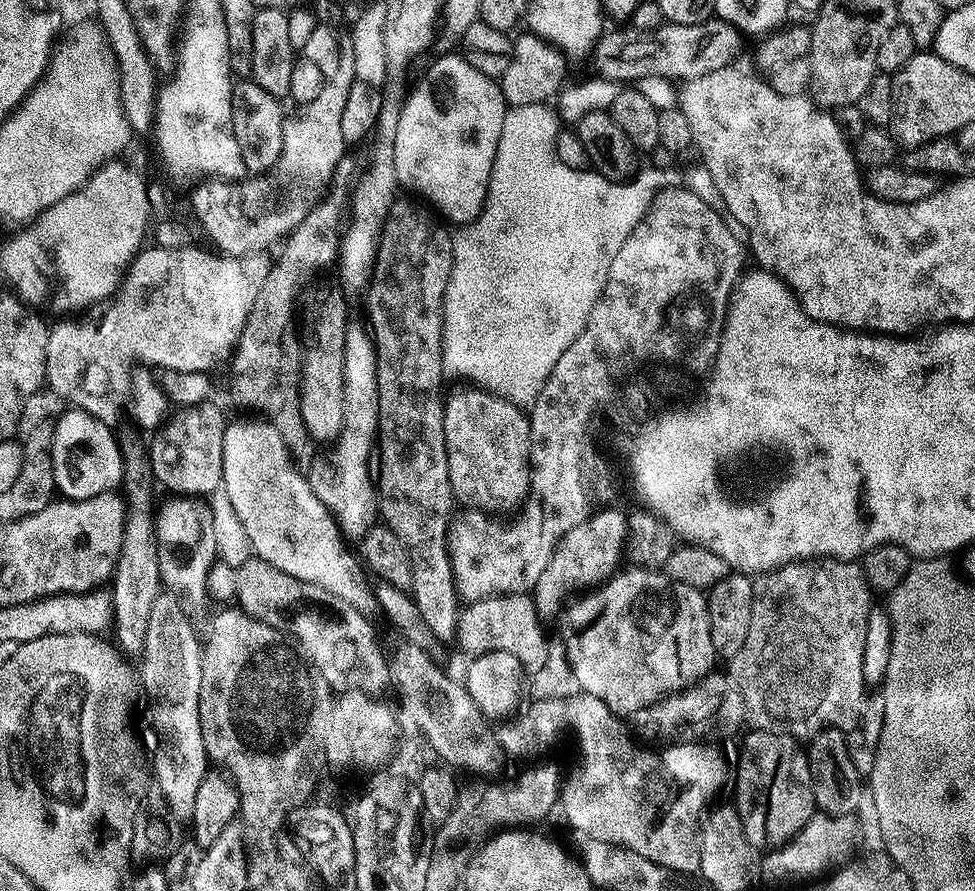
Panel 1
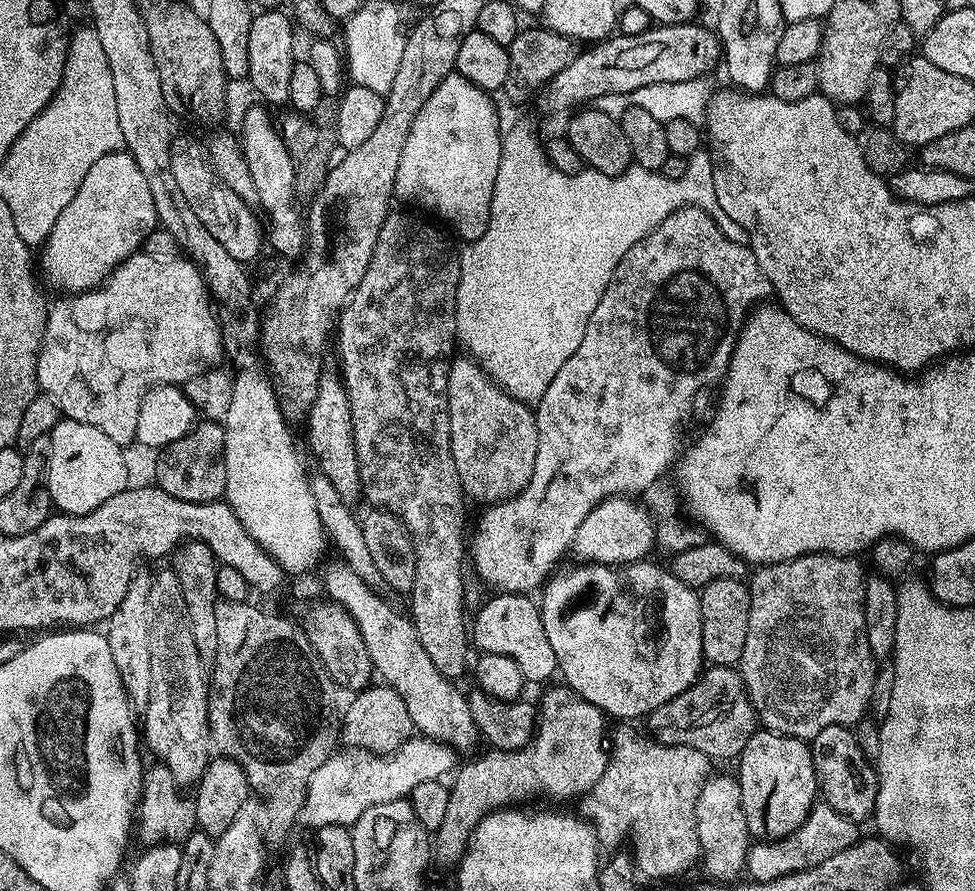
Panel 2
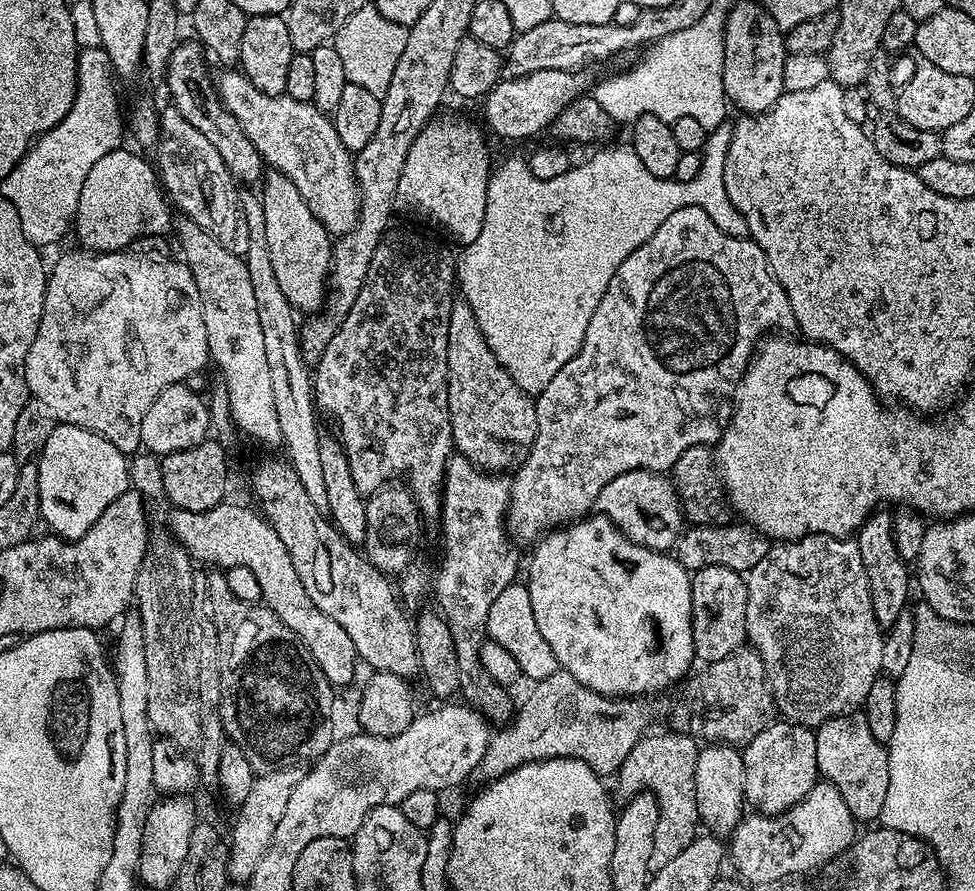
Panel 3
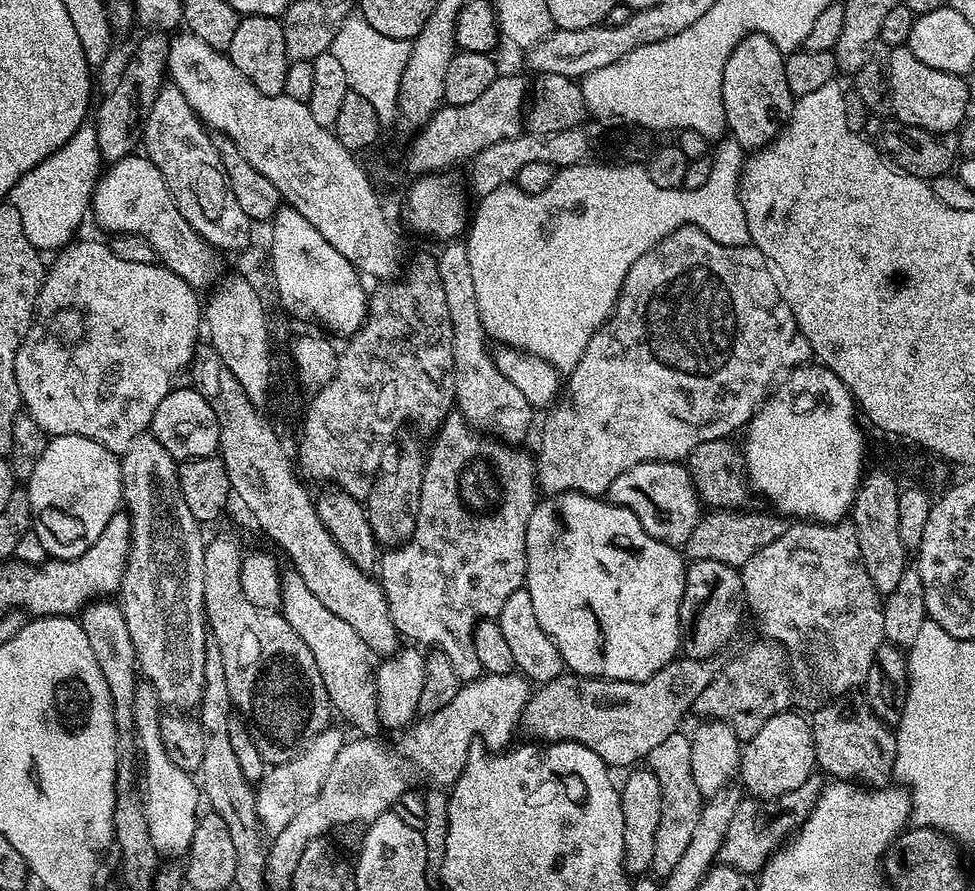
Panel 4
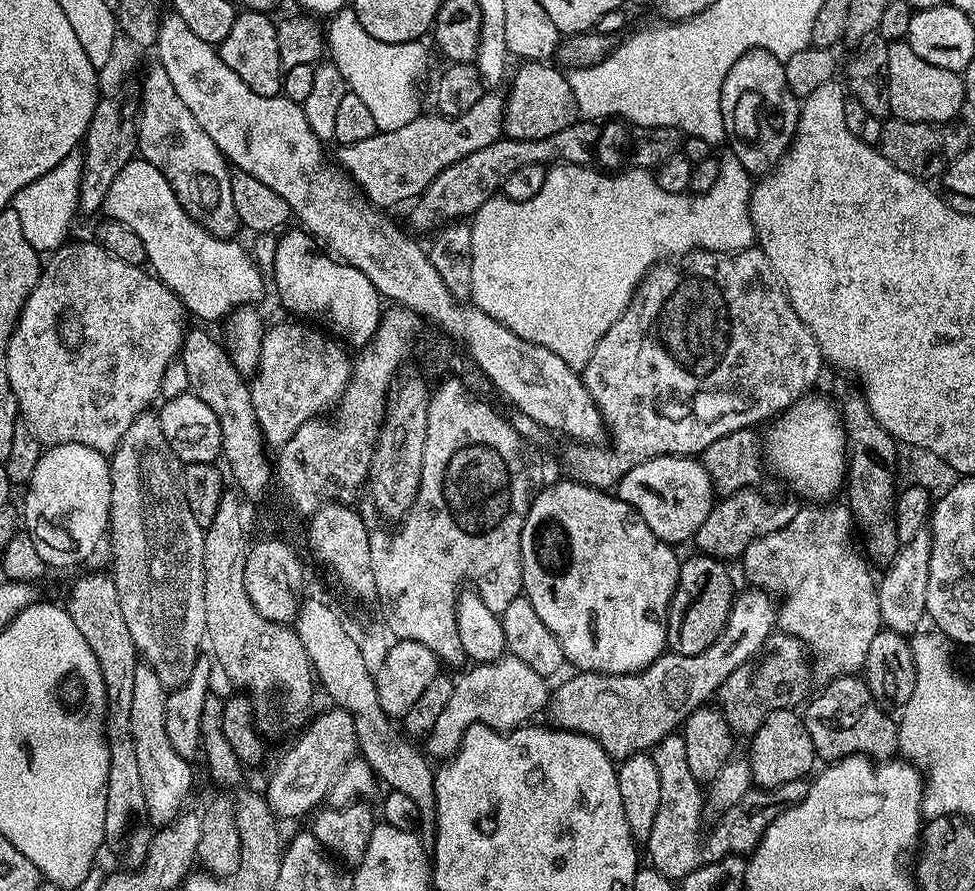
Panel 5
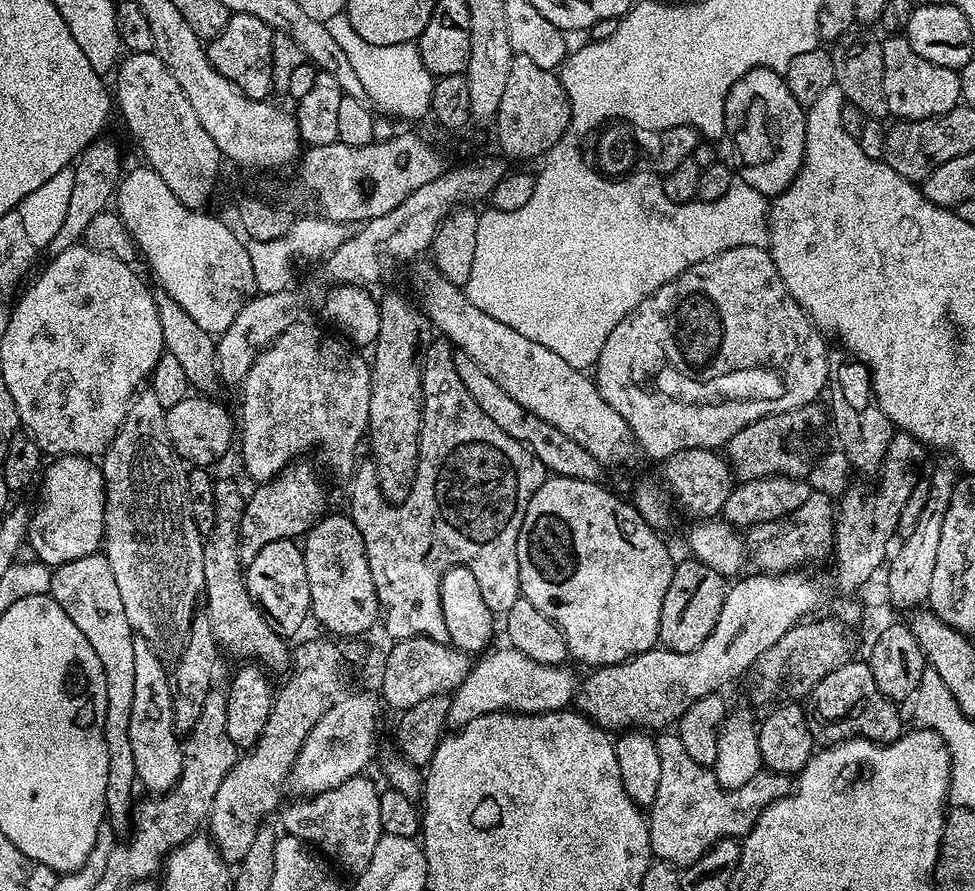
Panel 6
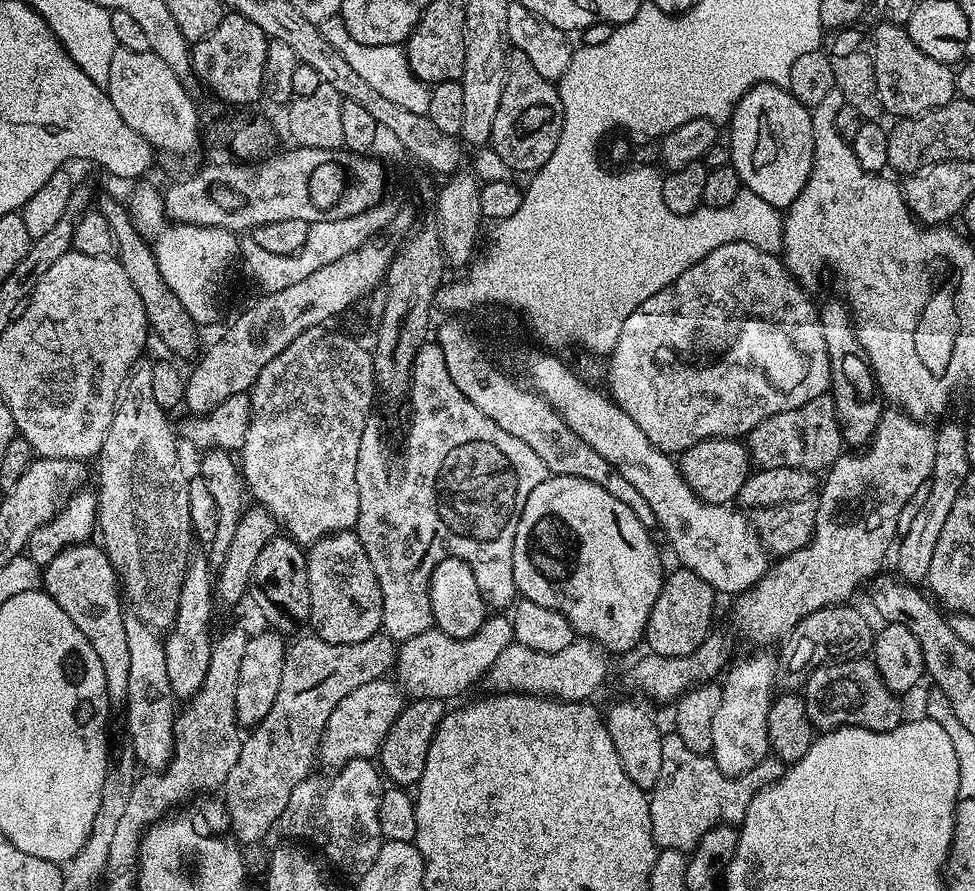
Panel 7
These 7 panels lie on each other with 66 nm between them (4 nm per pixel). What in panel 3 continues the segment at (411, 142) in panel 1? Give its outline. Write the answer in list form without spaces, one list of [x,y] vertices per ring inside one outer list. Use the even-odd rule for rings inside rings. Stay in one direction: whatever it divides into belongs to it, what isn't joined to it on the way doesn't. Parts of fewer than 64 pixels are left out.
[[[433,119],[414,138],[410,154],[406,154],[406,166],[402,166],[402,178],[398,178],[397,201],[416,208],[420,216],[429,216],[448,236],[453,236],[460,246],[467,246],[482,234],[482,222],[486,218],[488,182],[494,171],[494,163],[488,157],[488,144],[484,141],[486,132],[479,123],[472,120]]]

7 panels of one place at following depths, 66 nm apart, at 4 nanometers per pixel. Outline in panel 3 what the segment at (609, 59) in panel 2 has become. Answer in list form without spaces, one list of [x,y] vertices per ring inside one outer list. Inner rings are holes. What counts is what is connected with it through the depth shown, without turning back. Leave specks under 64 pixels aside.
[[[538,70],[525,76],[513,75],[512,80],[501,79],[483,97],[484,120],[487,131],[508,140],[528,140],[540,131],[551,129],[552,123],[580,96],[593,87],[594,79],[588,70]]]

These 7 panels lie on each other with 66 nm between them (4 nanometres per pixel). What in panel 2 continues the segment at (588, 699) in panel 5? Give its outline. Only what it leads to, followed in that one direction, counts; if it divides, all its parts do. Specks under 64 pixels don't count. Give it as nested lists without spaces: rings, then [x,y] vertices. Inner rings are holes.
[[[559,687],[545,690],[540,708],[538,704],[534,735],[523,747],[508,751],[488,750],[485,756],[468,760],[465,764],[463,761],[455,769],[448,790],[450,802],[446,805],[446,819],[434,833],[433,840],[436,841],[432,848],[430,844],[435,863],[437,860],[440,864],[459,865],[464,851],[468,849],[472,831],[488,812],[523,801],[520,799],[531,792],[584,794],[598,782],[598,778],[606,770],[610,755],[610,748],[606,743],[609,732],[604,725],[606,713],[598,706],[586,702],[586,698],[582,698],[573,688]]]

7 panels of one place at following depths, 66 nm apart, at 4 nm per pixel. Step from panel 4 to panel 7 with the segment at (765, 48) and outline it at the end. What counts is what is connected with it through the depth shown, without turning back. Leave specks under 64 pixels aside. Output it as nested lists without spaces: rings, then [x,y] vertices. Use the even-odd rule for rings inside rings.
[[[755,84],[732,110],[732,118],[727,125],[726,145],[731,153],[730,165],[737,171],[741,185],[747,191],[758,194],[770,206],[786,210],[802,194],[802,186],[812,173],[814,162],[814,134],[812,133],[812,114],[798,98],[794,98],[787,87],[778,84]]]

